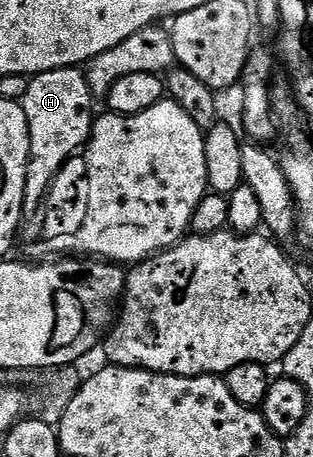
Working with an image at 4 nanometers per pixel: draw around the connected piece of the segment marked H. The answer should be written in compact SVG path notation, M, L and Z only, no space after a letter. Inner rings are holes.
M68 66L62 70L32 75L27 92L19 101L29 121L29 163L24 209L24 213L29 215L42 209L57 173L88 143L95 121L95 95L89 87L88 77L80 69Z

